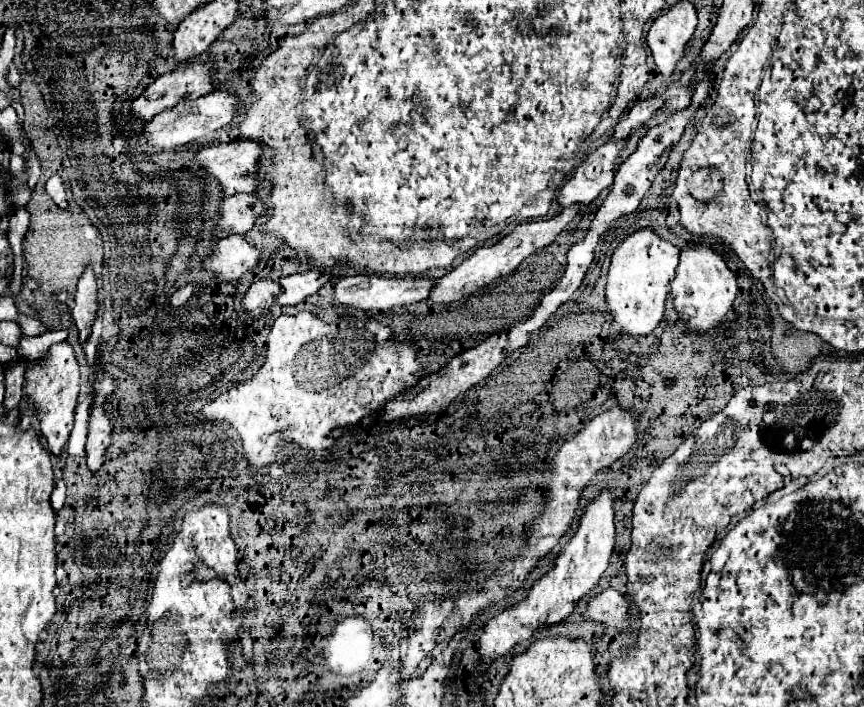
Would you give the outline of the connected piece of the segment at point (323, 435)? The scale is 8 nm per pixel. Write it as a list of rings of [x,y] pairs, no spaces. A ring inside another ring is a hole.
[[[307,311],[281,315],[267,335],[263,367],[259,367],[251,379],[237,383],[237,387],[205,403],[199,413],[213,423],[227,423],[239,433],[247,471],[253,475],[275,463],[285,465],[295,455],[321,451],[321,447],[331,447],[331,443],[325,443],[329,433],[357,425],[363,417],[379,411],[385,401],[417,383],[421,367],[417,363],[415,343],[395,341],[391,337],[391,329],[377,319],[341,319],[341,323],[327,325]]]

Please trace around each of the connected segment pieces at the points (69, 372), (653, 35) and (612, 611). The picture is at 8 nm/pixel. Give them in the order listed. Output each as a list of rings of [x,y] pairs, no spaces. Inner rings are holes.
[[[65,341],[51,345],[47,359],[25,373],[23,389],[29,401],[35,405],[35,413],[41,423],[41,433],[47,439],[47,447],[51,449],[53,455],[59,455],[73,429],[73,415],[75,415],[75,405],[79,395],[79,365],[75,361],[71,345]]]
[[[687,1],[677,3],[653,21],[647,33],[647,43],[663,79],[673,77],[675,67],[685,53],[685,45],[695,33],[695,27],[697,13]]]
[[[611,587],[603,589],[587,601],[583,619],[585,617],[591,617],[591,621],[605,623],[617,631],[631,631],[632,619],[630,610],[627,609],[627,601],[619,591]]]

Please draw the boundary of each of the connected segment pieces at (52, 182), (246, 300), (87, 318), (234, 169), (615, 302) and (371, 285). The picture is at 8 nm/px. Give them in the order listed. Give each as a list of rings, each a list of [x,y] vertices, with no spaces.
[[[53,175],[49,181],[47,181],[47,185],[45,185],[45,189],[47,189],[47,193],[49,193],[49,197],[61,207],[61,209],[67,209],[67,197],[65,197],[65,185],[63,185],[63,181],[61,181],[61,177],[59,175]]]
[[[261,279],[253,283],[247,293],[243,295],[241,307],[249,317],[259,317],[263,315],[271,305],[273,305],[273,293],[279,291],[279,285],[269,279]]]
[[[87,269],[77,285],[77,293],[73,299],[73,321],[79,329],[79,339],[81,343],[85,343],[85,339],[91,333],[91,325],[95,321],[95,313],[97,313],[97,283],[95,283],[95,275],[91,269]]]
[[[249,139],[217,143],[193,153],[195,163],[223,187],[223,197],[251,193],[257,185],[255,165],[261,155],[261,145]]]
[[[651,229],[629,235],[613,253],[607,285],[605,285],[605,309],[611,315],[611,331],[629,337],[651,335],[663,319],[663,307],[669,291],[669,281],[675,275],[679,263],[679,249],[669,241],[663,241]]]
[[[353,275],[343,277],[333,285],[333,297],[331,307],[353,307],[359,311],[389,311],[391,307],[411,305],[417,301],[423,301],[425,295],[429,295],[429,289],[433,287],[431,279],[419,279],[419,277],[381,277],[381,275]]]

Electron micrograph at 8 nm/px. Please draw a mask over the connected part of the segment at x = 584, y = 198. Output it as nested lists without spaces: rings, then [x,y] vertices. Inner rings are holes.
[[[627,139],[609,141],[601,147],[597,147],[585,159],[585,163],[581,163],[577,167],[575,175],[561,189],[561,195],[559,195],[561,209],[565,209],[573,203],[589,205],[603,189],[607,189],[613,183],[615,161],[617,161],[621,149],[625,147],[625,143],[627,143]]]

